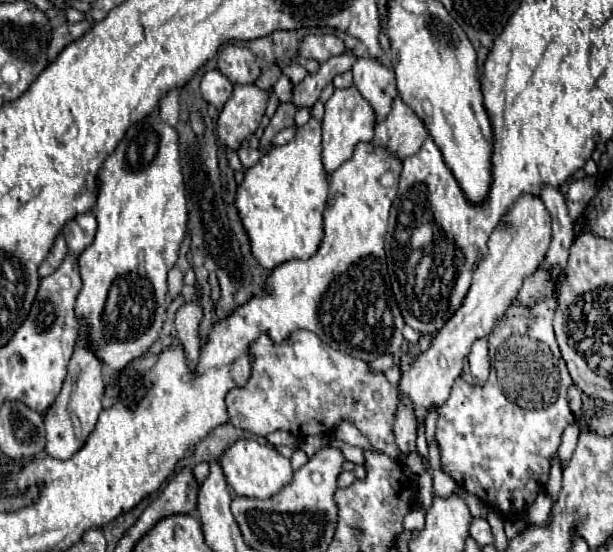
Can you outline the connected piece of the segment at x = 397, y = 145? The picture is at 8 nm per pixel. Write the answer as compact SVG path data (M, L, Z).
M394 97L388 117L376 125L374 143L398 153L400 159L406 159L414 155L426 139L428 131L422 119L400 97Z

